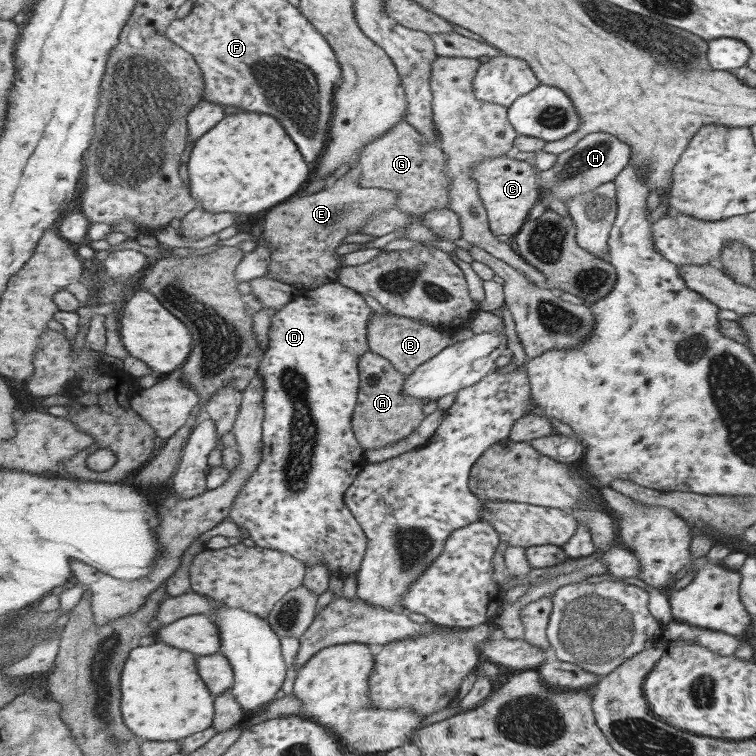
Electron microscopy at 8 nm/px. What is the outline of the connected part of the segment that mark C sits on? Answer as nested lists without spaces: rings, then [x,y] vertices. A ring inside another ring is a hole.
[[[501,155],[485,159],[473,169],[471,178],[475,178],[479,184],[479,196],[483,198],[491,232],[495,236],[516,236],[528,220],[531,208],[541,200],[543,194],[534,168],[532,160],[515,160]]]

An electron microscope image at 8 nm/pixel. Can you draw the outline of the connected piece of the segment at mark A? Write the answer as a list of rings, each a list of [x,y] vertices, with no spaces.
[[[372,351],[359,360],[362,382],[359,389],[358,407],[354,413],[354,431],[366,450],[381,450],[387,444],[395,444],[411,436],[425,420],[425,402],[417,397],[405,397],[403,388],[407,375],[395,368],[391,361]]]

